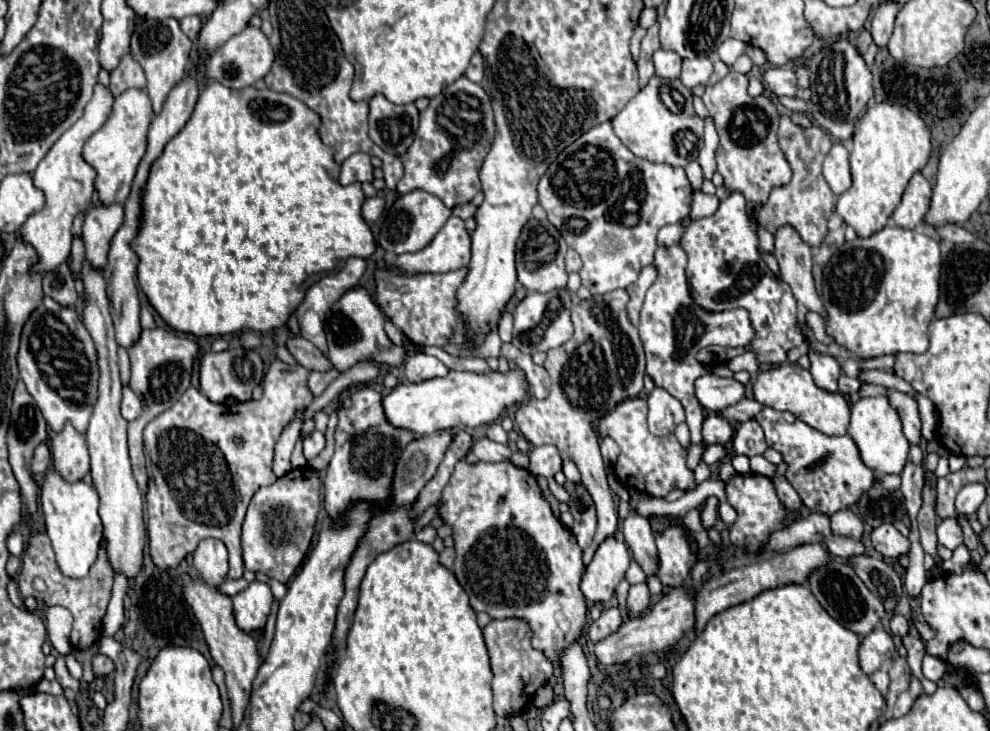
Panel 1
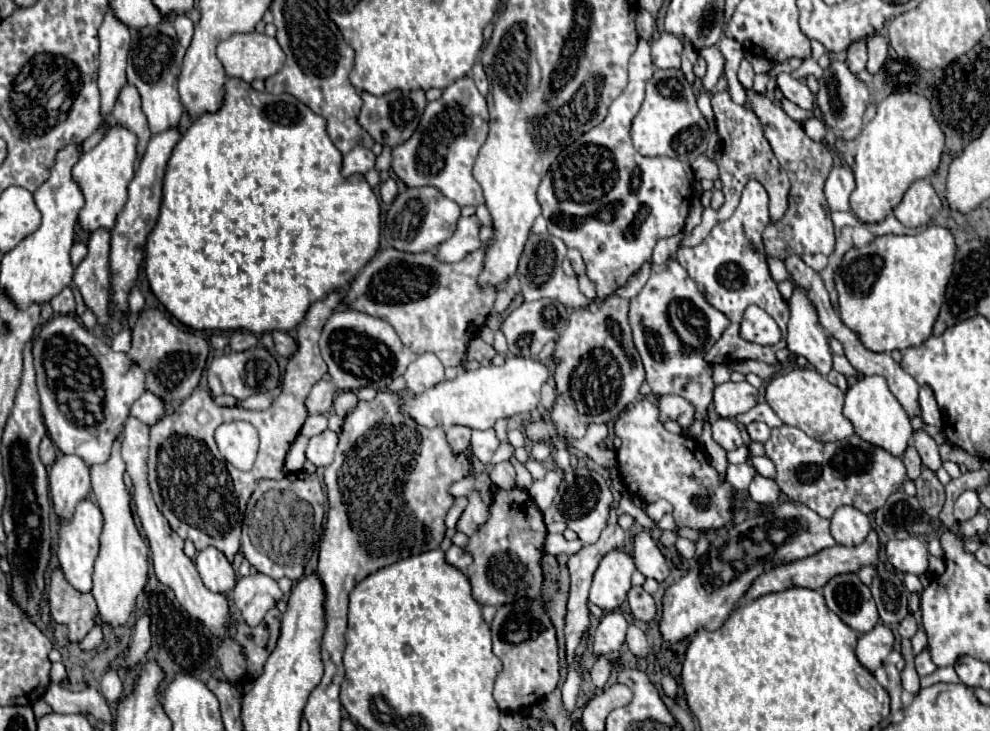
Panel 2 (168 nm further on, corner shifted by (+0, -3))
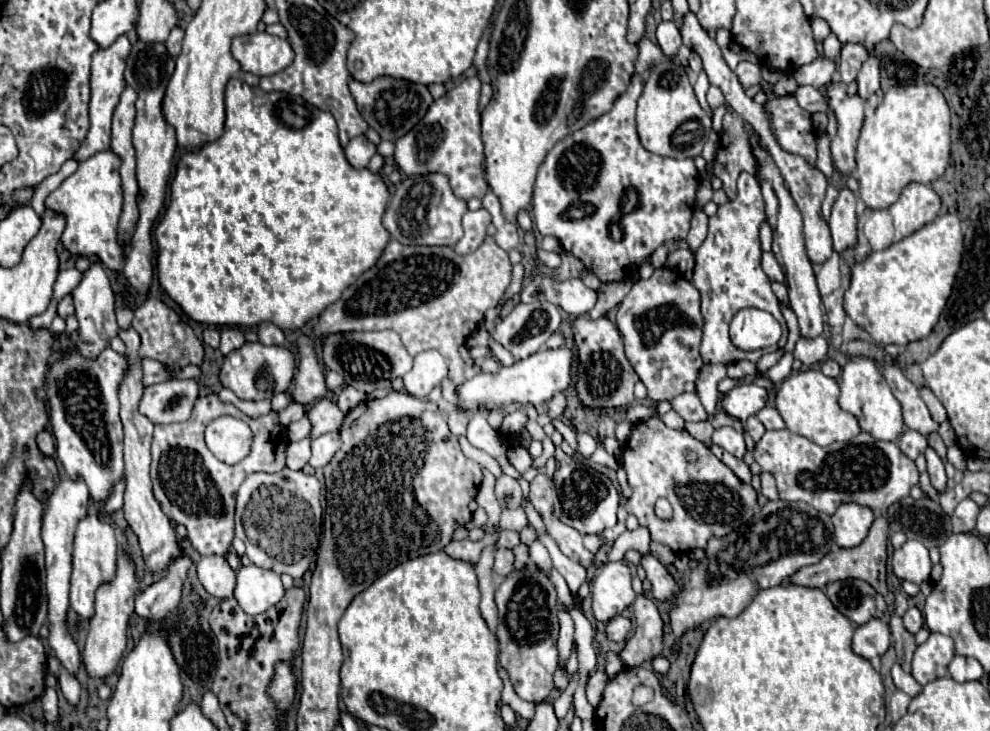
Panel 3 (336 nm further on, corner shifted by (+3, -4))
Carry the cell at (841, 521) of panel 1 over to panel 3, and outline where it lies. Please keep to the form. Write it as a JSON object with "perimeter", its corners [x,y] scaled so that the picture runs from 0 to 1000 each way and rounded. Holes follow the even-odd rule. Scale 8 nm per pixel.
{"perimeter":[[[867,688],[848,691],[840,705],[842,715],[842,737],[848,748],[865,748],[877,732],[877,724],[883,713],[881,696],[871,694]]]}

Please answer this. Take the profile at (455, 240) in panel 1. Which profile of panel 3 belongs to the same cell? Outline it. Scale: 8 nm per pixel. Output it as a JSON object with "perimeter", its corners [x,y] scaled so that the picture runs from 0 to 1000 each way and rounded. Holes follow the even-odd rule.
{"perimeter":[[[483,286],[483,289],[473,289],[467,297],[467,305],[469,305],[469,324],[461,332],[459,343],[471,349],[487,335],[487,330],[491,327],[491,313],[497,305],[497,297],[491,286]]]}

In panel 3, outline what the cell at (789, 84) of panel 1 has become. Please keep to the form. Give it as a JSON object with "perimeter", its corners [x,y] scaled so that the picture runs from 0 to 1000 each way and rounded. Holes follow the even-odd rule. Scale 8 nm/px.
{"perimeter":[[[806,119],[802,124],[802,133],[806,135],[806,144],[814,149],[816,155],[826,155],[826,152],[836,152],[836,135],[832,127],[828,127],[822,119]]]}

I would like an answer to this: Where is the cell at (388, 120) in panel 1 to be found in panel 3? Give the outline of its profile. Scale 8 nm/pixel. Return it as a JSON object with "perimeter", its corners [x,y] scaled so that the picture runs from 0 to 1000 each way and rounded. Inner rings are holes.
{"perimeter":[[[382,105],[374,114],[364,114],[360,108],[354,108],[352,116],[354,116],[354,127],[356,127],[368,166],[374,174],[378,174],[386,190],[394,190],[394,193],[408,187],[430,157],[432,146],[438,141],[430,116],[416,114],[410,108]]]}

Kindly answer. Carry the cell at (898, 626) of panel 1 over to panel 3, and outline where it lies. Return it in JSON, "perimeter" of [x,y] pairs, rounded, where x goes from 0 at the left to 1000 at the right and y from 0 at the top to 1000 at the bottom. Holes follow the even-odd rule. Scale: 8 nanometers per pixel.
{"perimeter":[[[921,828],[921,830],[913,839],[913,855],[915,855],[915,860],[917,860],[919,866],[925,866],[925,863],[933,855],[933,844],[931,844],[931,839],[929,839],[927,830]]]}

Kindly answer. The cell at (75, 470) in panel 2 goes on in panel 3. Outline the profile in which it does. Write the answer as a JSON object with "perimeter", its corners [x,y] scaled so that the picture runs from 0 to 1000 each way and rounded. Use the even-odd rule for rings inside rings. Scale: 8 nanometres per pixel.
{"perimeter":[[[63,653],[57,672],[48,680],[48,688],[44,694],[42,707],[42,740],[46,754],[46,808],[48,808],[48,882],[55,891],[57,902],[73,921],[77,923],[81,915],[81,891],[79,882],[69,860],[69,808],[71,808],[71,787],[73,787],[73,743],[75,743],[75,726],[81,710],[85,710],[89,696],[89,666],[83,658],[73,658],[69,653]]]}

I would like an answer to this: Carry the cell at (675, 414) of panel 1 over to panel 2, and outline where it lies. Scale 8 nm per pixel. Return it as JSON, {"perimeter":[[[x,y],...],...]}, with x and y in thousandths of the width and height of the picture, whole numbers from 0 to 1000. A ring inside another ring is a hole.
{"perimeter":[[[668,542],[666,544],[666,569],[672,580],[674,575],[682,575],[686,583],[696,585],[700,577],[700,555],[688,542]]]}

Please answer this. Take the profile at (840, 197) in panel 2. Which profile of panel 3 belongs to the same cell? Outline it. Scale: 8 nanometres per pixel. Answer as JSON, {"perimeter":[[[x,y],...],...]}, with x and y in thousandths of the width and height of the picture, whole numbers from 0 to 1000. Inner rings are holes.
{"perimeter":[[[853,256],[848,259],[848,267],[840,283],[838,294],[838,319],[842,330],[842,343],[855,343],[857,338],[865,338],[867,327],[867,300],[865,300],[865,267]]]}

